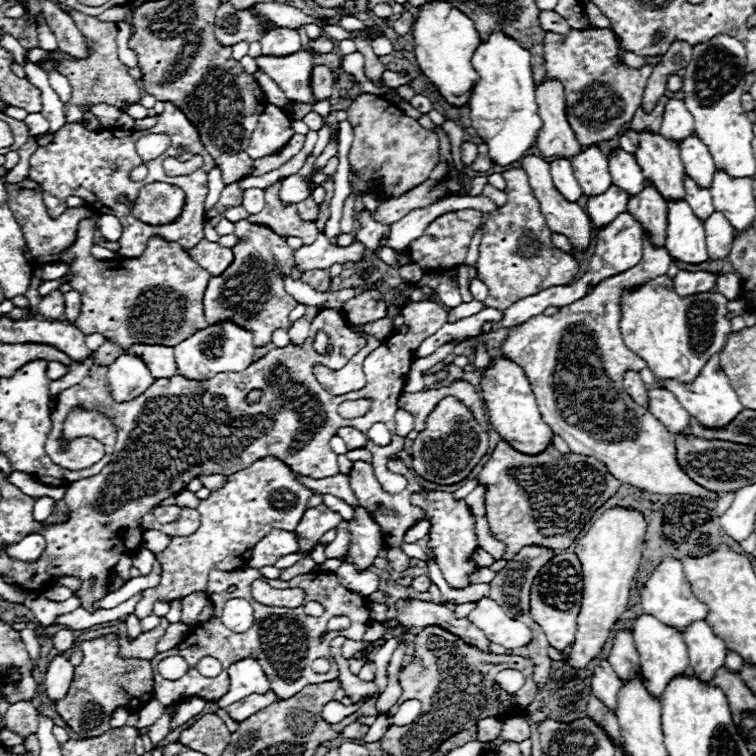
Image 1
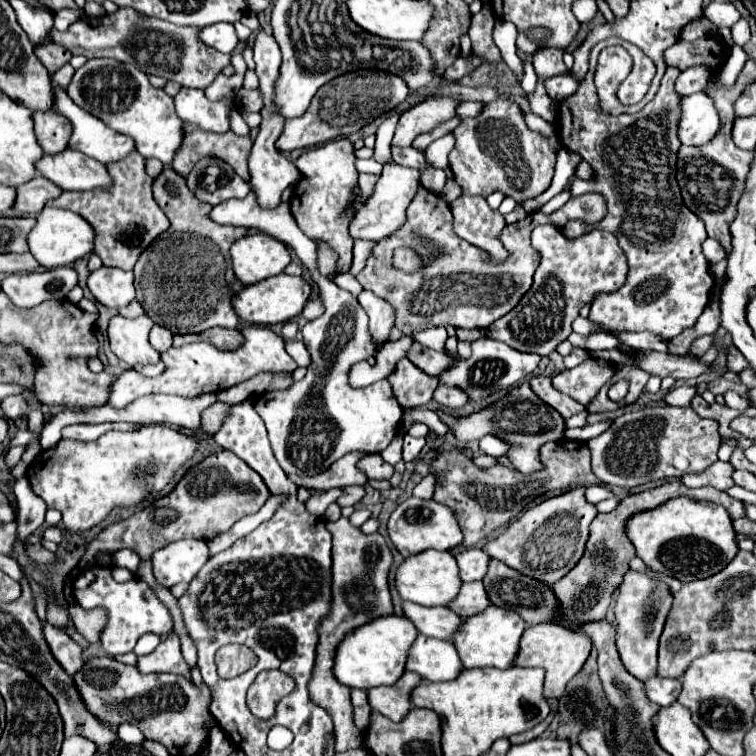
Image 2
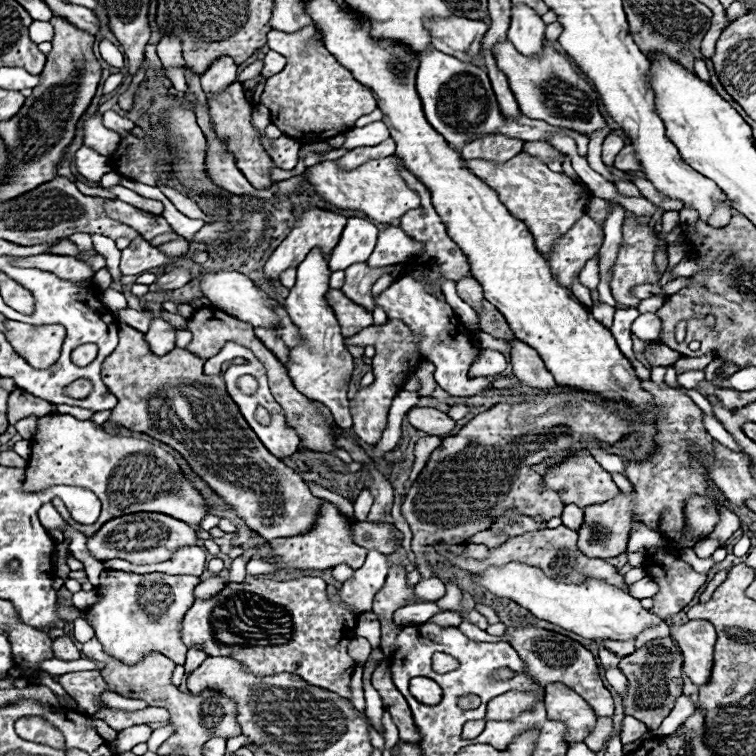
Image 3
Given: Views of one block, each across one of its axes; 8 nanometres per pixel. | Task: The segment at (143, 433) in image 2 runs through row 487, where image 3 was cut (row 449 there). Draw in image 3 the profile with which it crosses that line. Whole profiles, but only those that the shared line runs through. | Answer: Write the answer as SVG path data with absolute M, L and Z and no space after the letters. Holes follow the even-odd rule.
M48 414L38 420L38 430L32 436L32 454L26 466L26 490L44 490L54 484L72 484L92 490L100 502L102 502L102 514L94 524L78 524L74 518L64 518L68 524L72 524L76 530L80 530L86 536L92 536L104 522L126 516L128 512L162 512L176 520L182 520L190 526L198 526L204 516L208 514L208 504L202 498L202 494L186 480L182 474L178 462L174 456L170 456L164 448L154 446L146 440L128 438L128 436L114 436L104 432L96 422L92 420L76 420L70 414Z

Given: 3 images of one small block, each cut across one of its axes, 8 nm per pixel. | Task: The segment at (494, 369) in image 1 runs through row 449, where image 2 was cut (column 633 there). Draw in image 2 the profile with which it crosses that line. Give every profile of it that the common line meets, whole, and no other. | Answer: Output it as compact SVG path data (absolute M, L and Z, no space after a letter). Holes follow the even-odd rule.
M672 498L652 510L646 510L642 514L634 514L626 522L626 534L630 542L636 548L636 556L644 560L648 568L654 572L660 572L670 578L678 578L682 582L692 582L692 580L702 580L708 578L722 568L728 566L728 562L736 556L738 546L736 546L736 534L732 528L732 522L728 518L728 512L712 502L696 502L692 498Z

